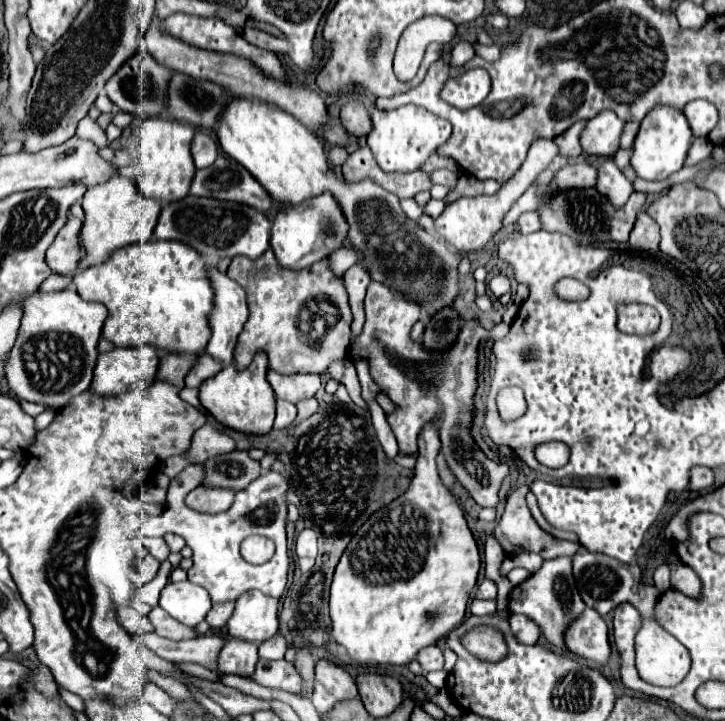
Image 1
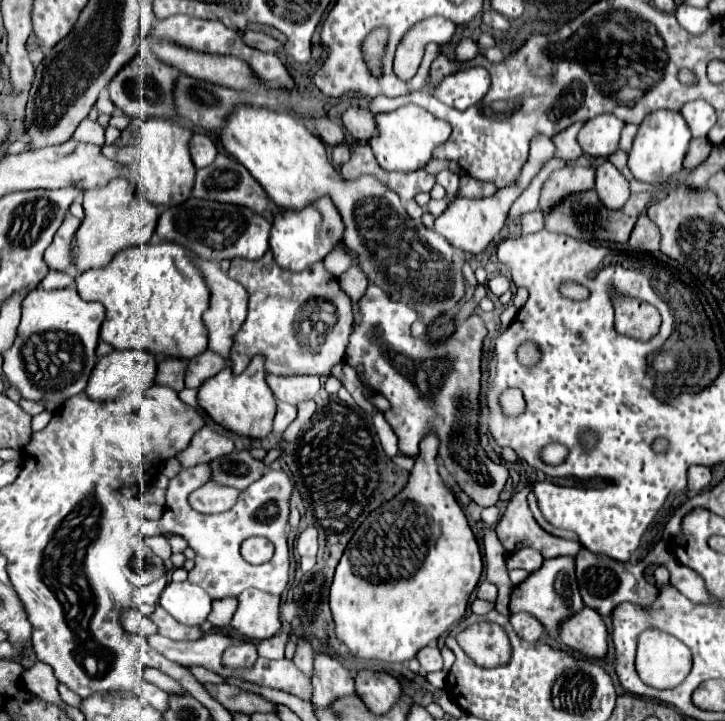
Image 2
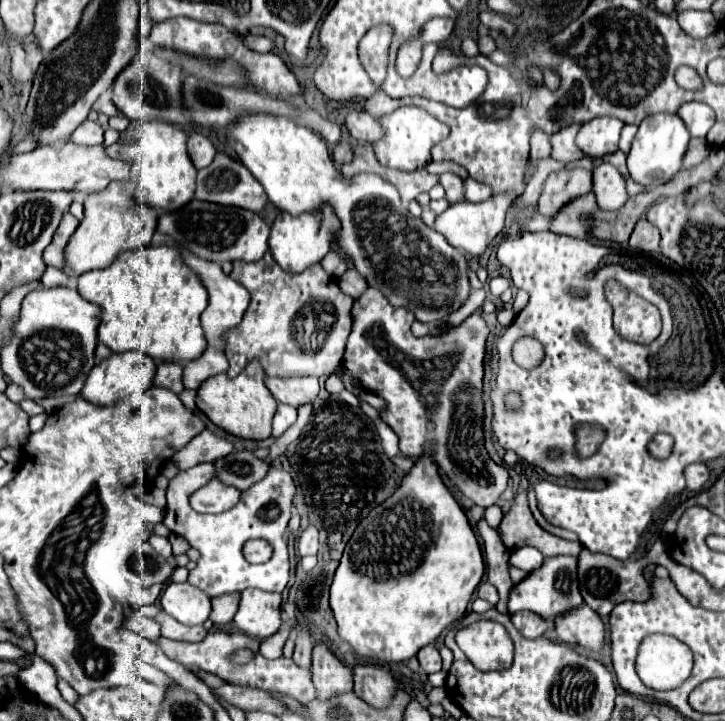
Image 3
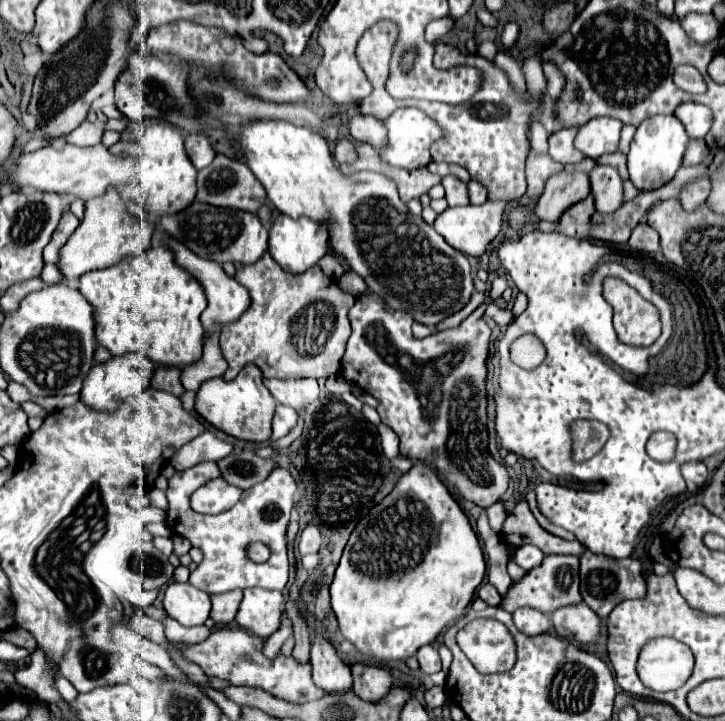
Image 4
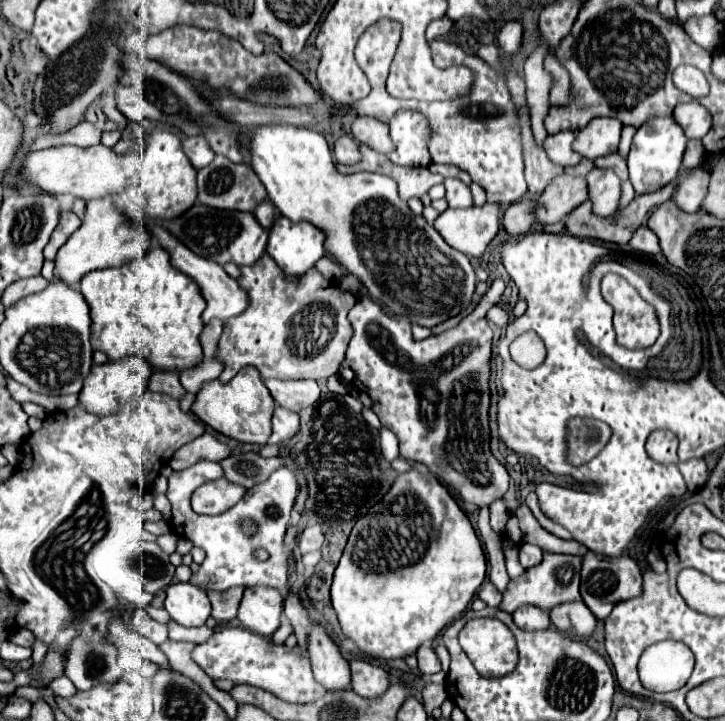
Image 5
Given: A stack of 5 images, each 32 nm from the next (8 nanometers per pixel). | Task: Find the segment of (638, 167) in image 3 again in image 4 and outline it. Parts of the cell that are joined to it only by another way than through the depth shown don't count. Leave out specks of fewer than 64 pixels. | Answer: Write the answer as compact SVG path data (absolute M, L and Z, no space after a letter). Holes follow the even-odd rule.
M652 116L638 126L630 152L628 152L628 172L632 184L644 192L668 184L678 168L682 166L682 156L688 144L688 134L676 116Z

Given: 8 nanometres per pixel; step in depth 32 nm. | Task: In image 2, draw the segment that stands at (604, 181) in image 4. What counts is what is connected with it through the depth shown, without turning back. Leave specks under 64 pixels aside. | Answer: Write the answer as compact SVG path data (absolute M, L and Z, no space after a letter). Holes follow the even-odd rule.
M608 160L596 168L596 186L594 186L600 204L610 210L618 210L630 196L628 180L618 172Z

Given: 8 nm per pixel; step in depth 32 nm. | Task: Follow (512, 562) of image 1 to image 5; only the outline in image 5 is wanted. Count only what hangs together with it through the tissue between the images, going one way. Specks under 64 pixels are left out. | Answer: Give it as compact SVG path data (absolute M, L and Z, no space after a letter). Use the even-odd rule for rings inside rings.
M524 544L520 546L520 564L524 568L530 568L530 566L536 566L542 562L542 552L538 546L534 544Z

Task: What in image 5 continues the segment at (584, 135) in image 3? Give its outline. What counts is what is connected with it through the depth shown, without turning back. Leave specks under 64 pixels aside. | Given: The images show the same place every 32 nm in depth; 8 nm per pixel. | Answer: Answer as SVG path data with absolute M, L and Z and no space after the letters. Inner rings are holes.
M612 118L590 120L588 126L578 132L572 148L580 156L588 160L596 160L598 156L612 154L618 150L620 130L622 130L620 120L612 120Z

